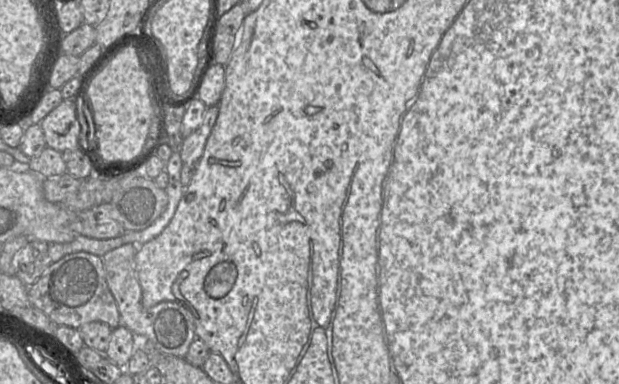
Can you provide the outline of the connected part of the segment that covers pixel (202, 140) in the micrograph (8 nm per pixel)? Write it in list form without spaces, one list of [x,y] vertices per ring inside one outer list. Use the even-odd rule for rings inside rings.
[[[207,107],[199,127],[188,137],[184,138],[179,147],[183,164],[196,165],[201,158],[206,141],[218,117],[219,107]]]

